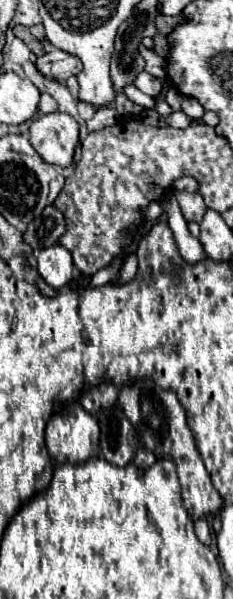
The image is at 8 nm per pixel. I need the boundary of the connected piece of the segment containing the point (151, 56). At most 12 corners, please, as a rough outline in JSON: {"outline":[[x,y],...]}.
{"outline":[[144,46],[140,54],[146,60],[146,72],[164,80],[164,60]]}

